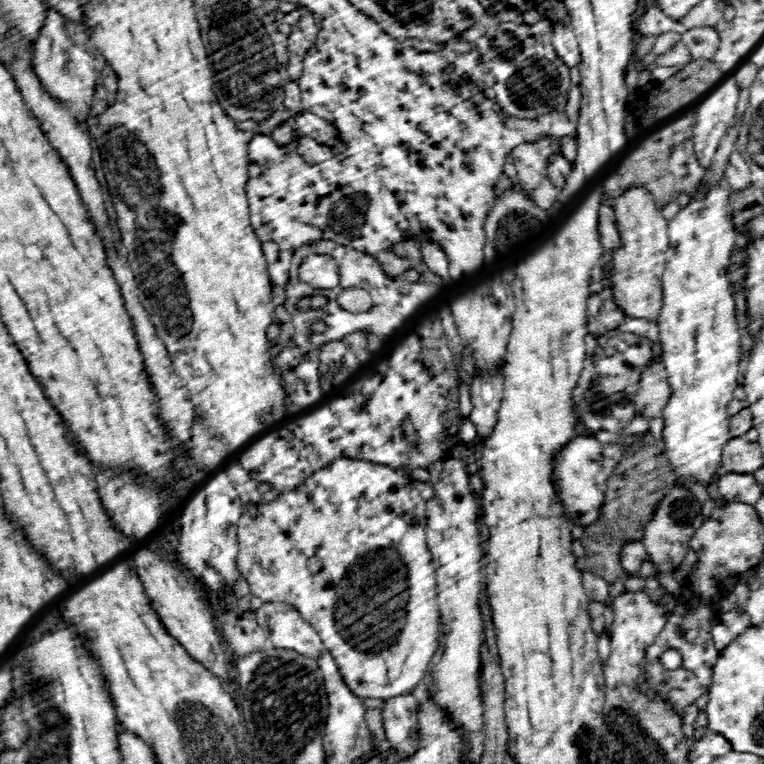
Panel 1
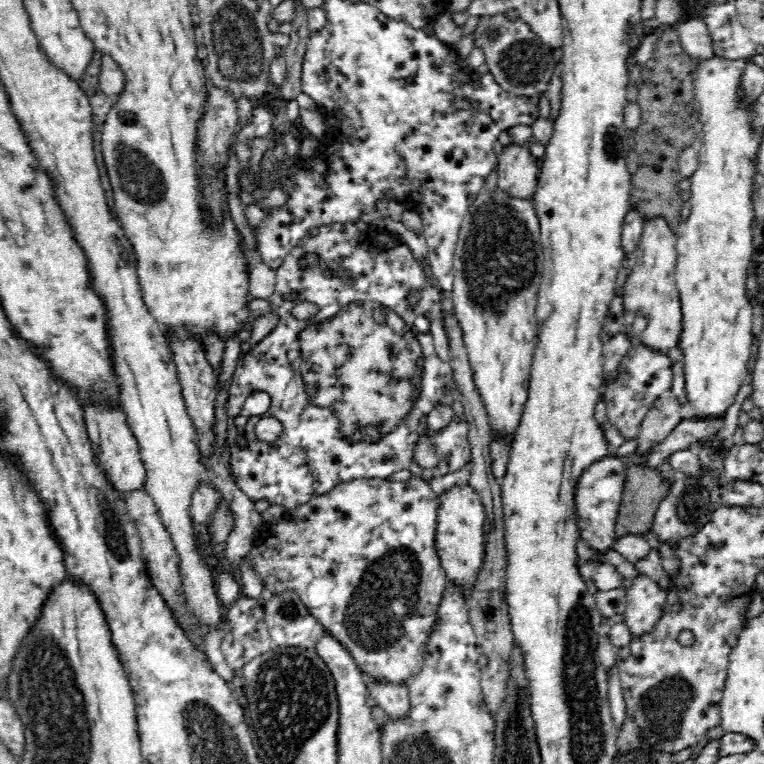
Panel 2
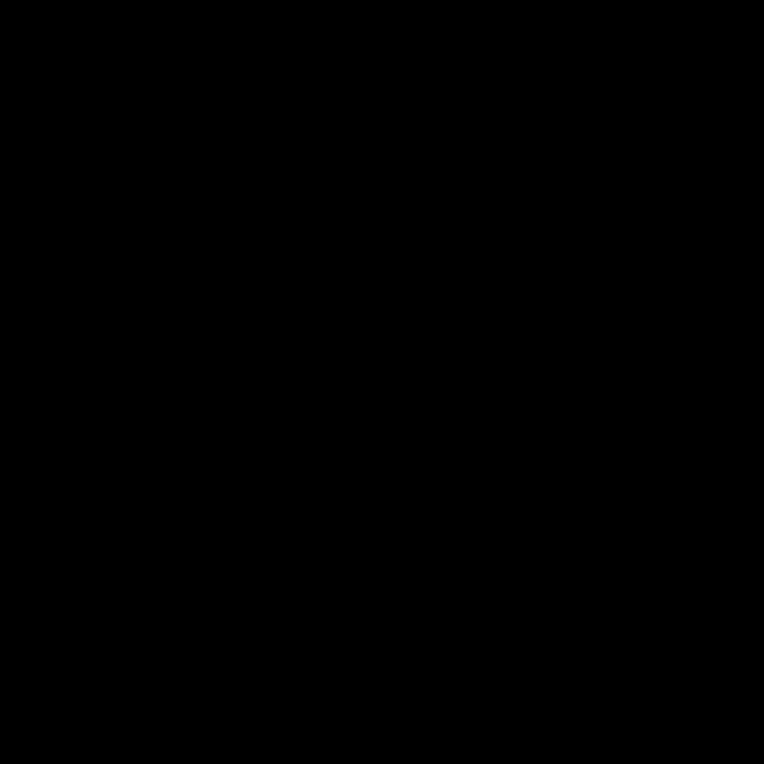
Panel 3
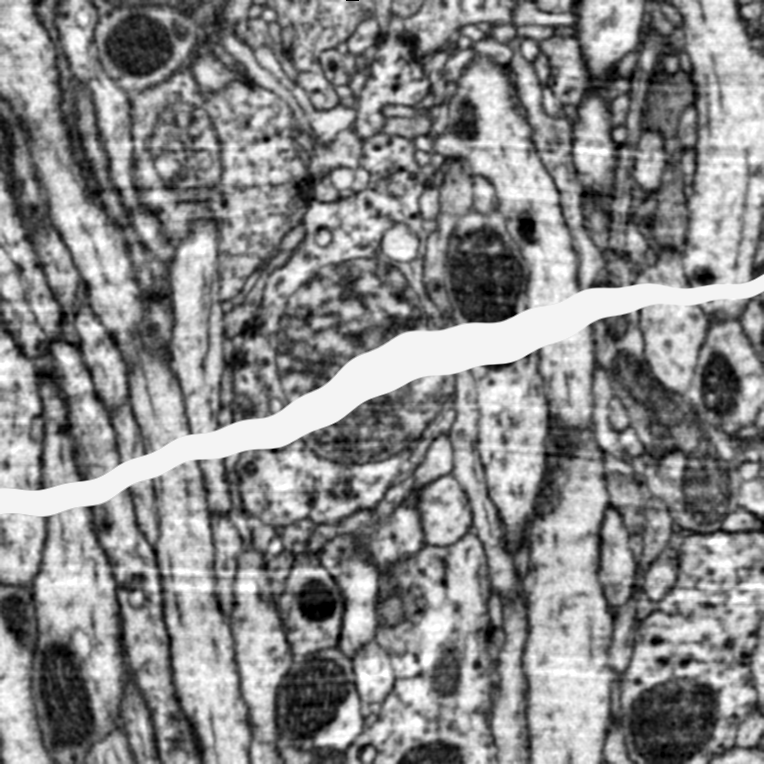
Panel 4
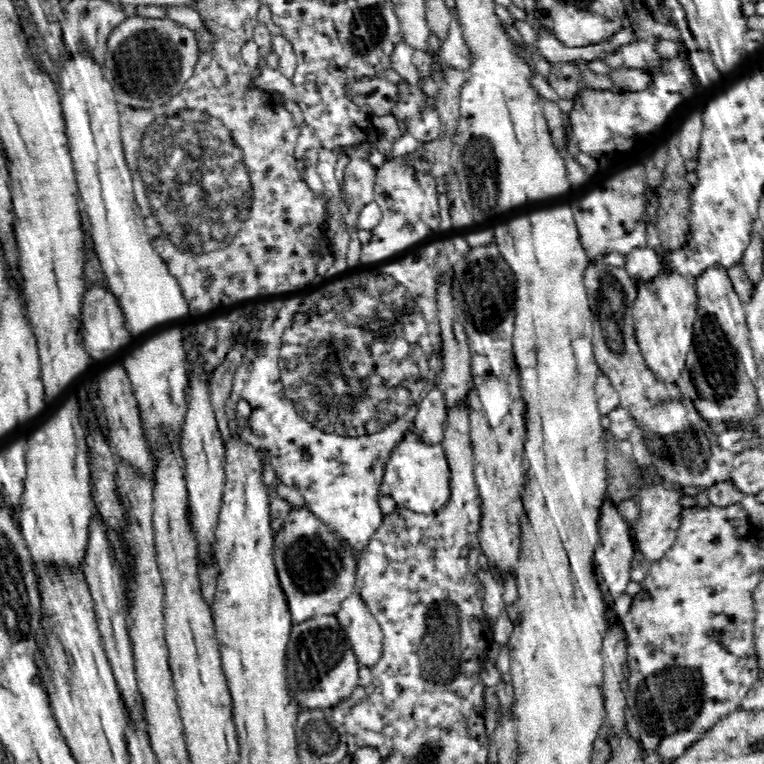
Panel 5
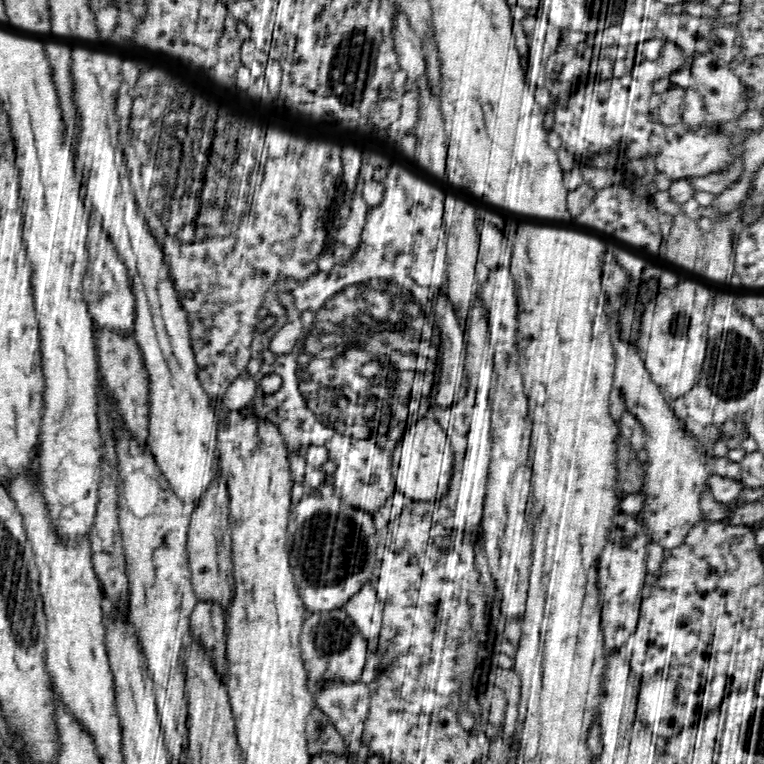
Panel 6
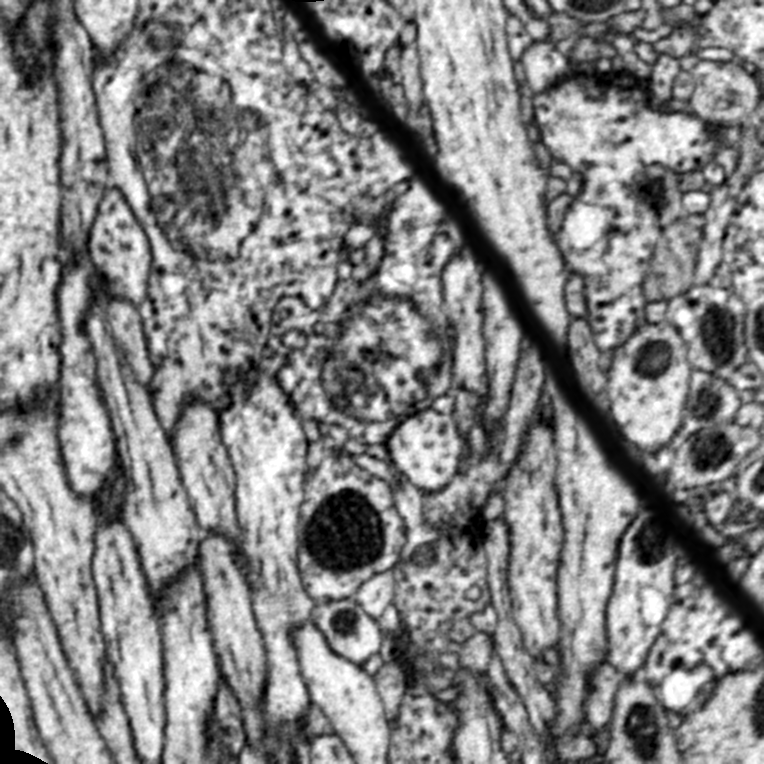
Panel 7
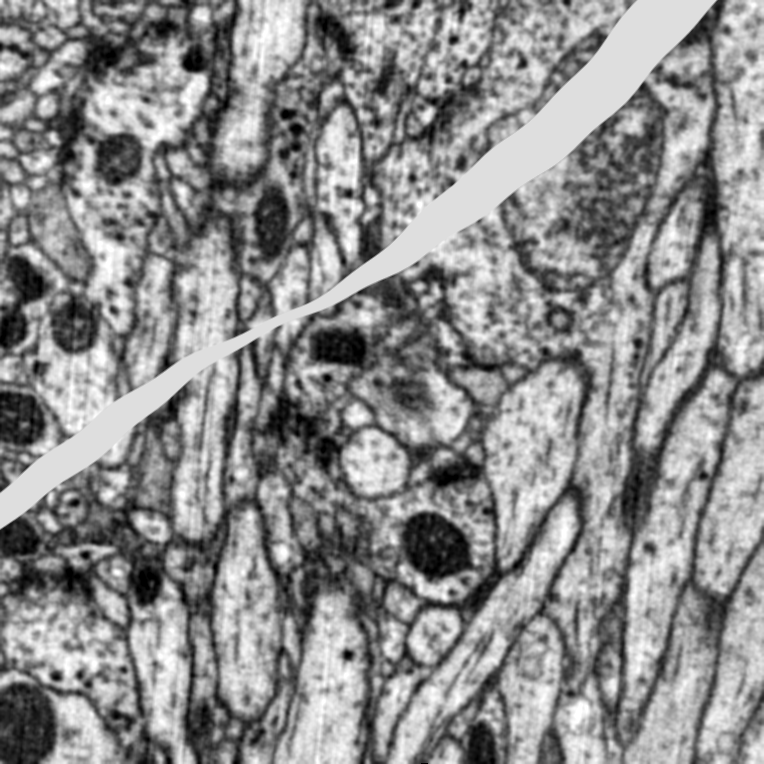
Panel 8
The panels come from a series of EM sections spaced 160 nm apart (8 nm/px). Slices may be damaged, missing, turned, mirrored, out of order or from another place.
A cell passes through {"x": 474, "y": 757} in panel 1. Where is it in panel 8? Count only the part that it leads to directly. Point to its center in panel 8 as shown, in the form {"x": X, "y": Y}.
{"x": 375, "y": 463}

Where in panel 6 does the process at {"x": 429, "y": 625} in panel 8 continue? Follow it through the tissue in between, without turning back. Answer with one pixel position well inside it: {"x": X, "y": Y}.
{"x": 332, "y": 646}

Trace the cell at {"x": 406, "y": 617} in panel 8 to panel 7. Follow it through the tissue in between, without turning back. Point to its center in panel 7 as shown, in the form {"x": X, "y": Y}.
{"x": 376, "y": 595}

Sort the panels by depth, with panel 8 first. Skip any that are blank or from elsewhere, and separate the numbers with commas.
8, 7, 6, 5, 4, 2, 1

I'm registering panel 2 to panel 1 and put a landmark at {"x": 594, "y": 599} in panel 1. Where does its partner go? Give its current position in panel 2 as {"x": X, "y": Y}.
{"x": 601, "y": 607}

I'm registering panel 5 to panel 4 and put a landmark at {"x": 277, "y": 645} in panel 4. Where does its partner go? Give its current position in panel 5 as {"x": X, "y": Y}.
{"x": 266, "y": 614}

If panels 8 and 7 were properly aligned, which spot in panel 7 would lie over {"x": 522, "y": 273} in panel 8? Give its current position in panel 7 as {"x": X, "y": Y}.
{"x": 267, "y": 244}

